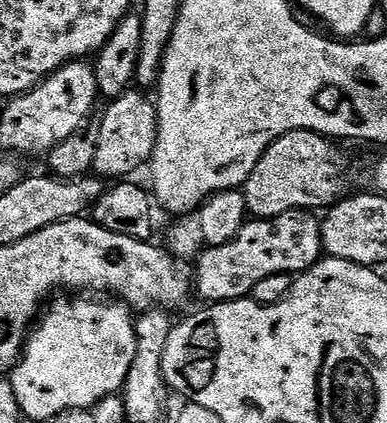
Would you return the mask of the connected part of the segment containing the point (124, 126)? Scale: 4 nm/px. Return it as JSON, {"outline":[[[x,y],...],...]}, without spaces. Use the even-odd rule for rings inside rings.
{"outline":[[[129,91],[107,102],[108,110],[98,121],[98,151],[94,151],[93,170],[101,178],[128,179],[135,169],[149,164],[158,139],[158,115],[155,100],[144,91]],[[140,92],[140,93],[136,93]]]}

